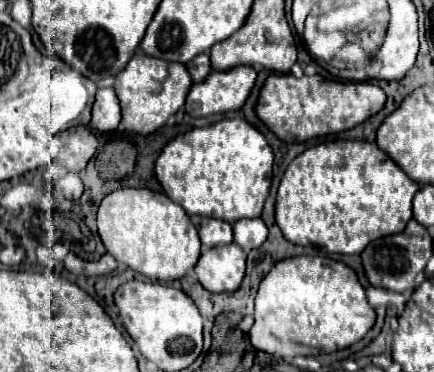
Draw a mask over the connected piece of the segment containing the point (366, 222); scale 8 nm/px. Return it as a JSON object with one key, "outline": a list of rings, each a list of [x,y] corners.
{"outline":[[[332,140],[308,148],[286,168],[276,196],[276,224],[292,244],[318,244],[332,254],[360,254],[368,242],[402,232],[412,218],[412,198],[418,184],[374,142]]]}

